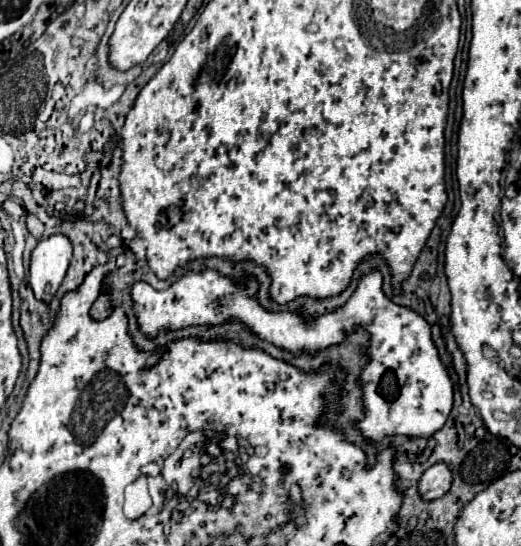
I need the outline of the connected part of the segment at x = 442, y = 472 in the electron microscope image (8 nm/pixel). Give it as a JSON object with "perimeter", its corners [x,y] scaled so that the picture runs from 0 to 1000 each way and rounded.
{"perimeter":[[[843,846],[816,861],[816,868],[804,879],[804,901],[812,916],[835,916],[846,912],[854,901],[862,901],[869,883],[869,868],[854,846]]]}

